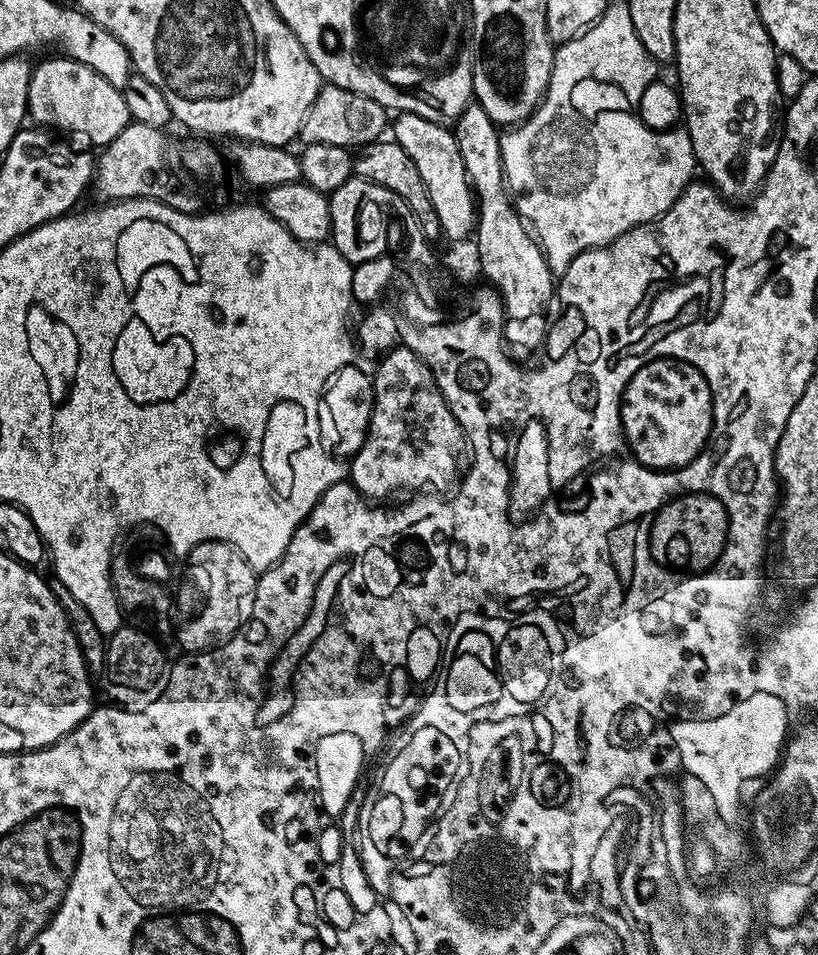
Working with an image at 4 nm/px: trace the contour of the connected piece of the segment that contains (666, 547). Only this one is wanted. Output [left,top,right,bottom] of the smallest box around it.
[652,482,734,580]

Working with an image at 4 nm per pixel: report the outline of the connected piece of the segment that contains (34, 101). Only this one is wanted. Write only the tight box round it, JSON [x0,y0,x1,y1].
[28,54,132,150]

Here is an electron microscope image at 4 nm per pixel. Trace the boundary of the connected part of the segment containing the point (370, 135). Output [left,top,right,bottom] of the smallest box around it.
[299,83,389,146]

